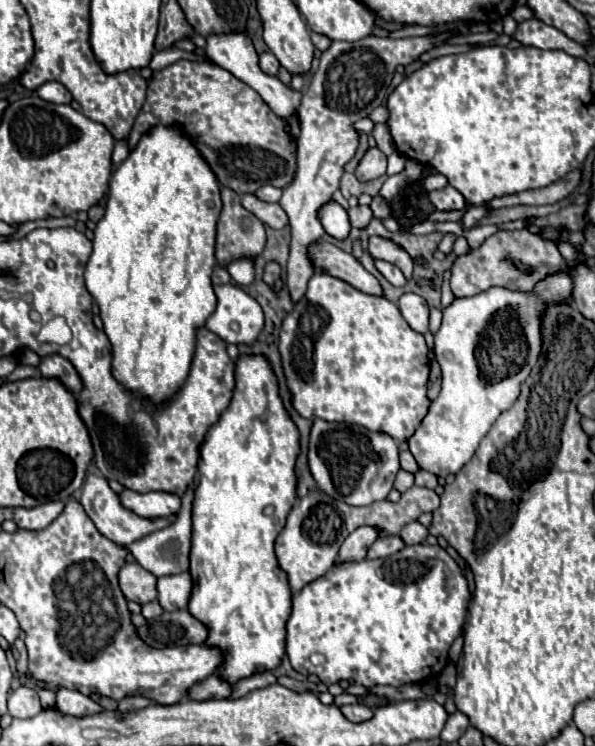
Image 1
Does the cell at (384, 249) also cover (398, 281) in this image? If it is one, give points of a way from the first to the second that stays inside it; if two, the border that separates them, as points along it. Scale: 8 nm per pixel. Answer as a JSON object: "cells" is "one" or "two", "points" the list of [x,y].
{"cells":"two","points":[[373,258],[393,263],[393,265],[401,269],[408,281]]}

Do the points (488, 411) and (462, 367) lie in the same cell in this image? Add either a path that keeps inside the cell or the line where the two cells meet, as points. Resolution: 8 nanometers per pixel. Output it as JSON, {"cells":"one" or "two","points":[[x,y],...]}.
{"cells":"one","points":[[474,389]]}

